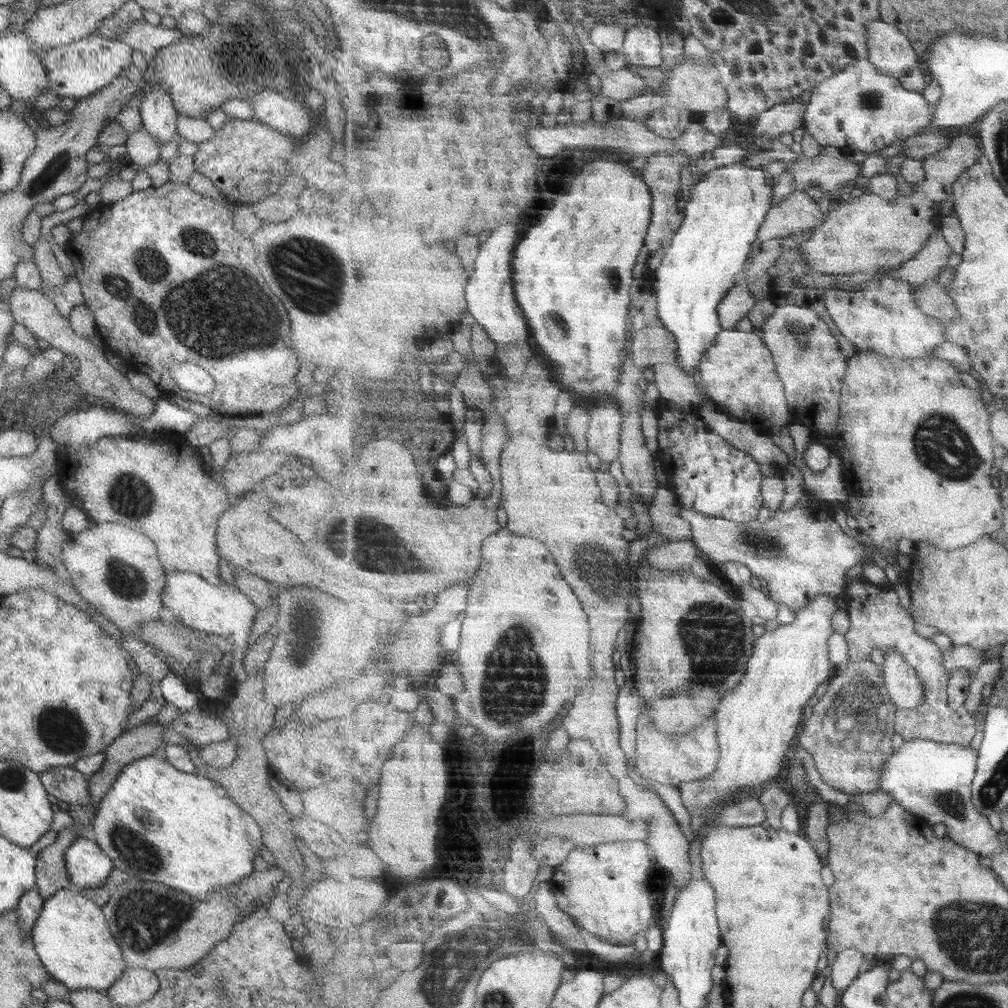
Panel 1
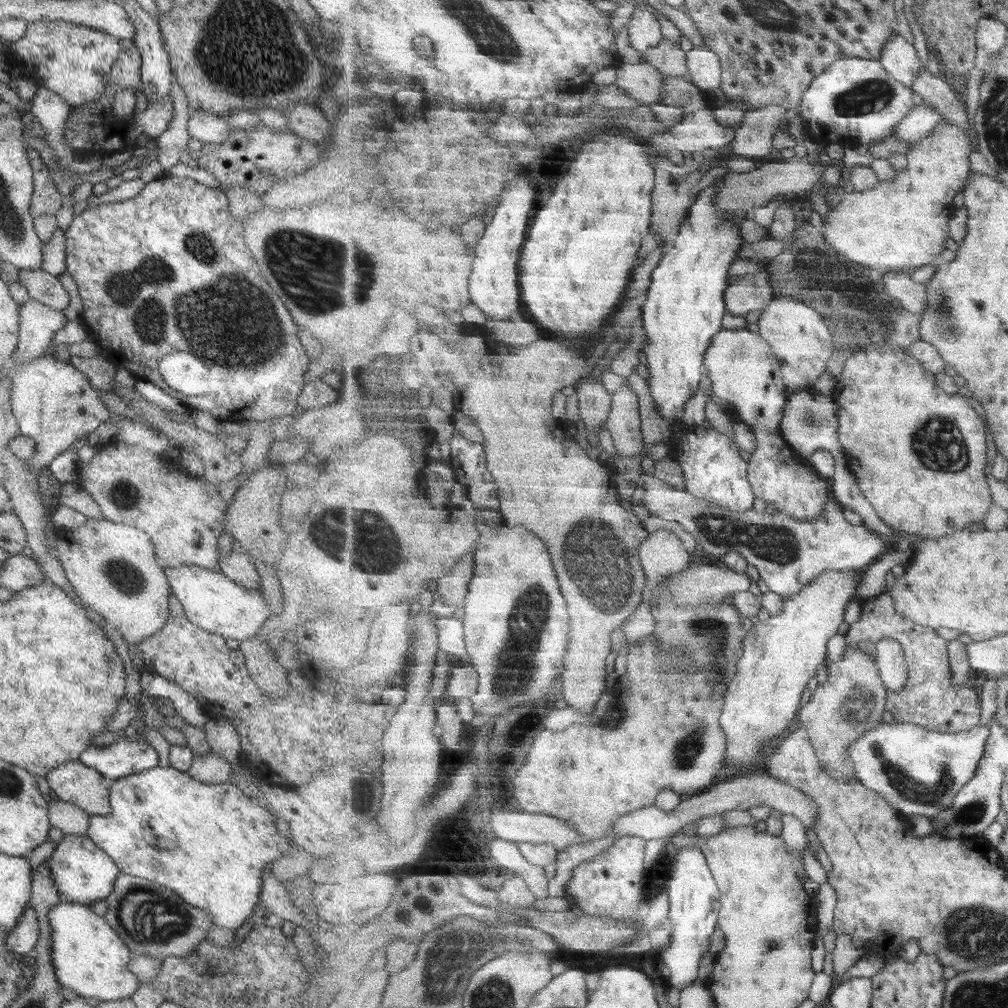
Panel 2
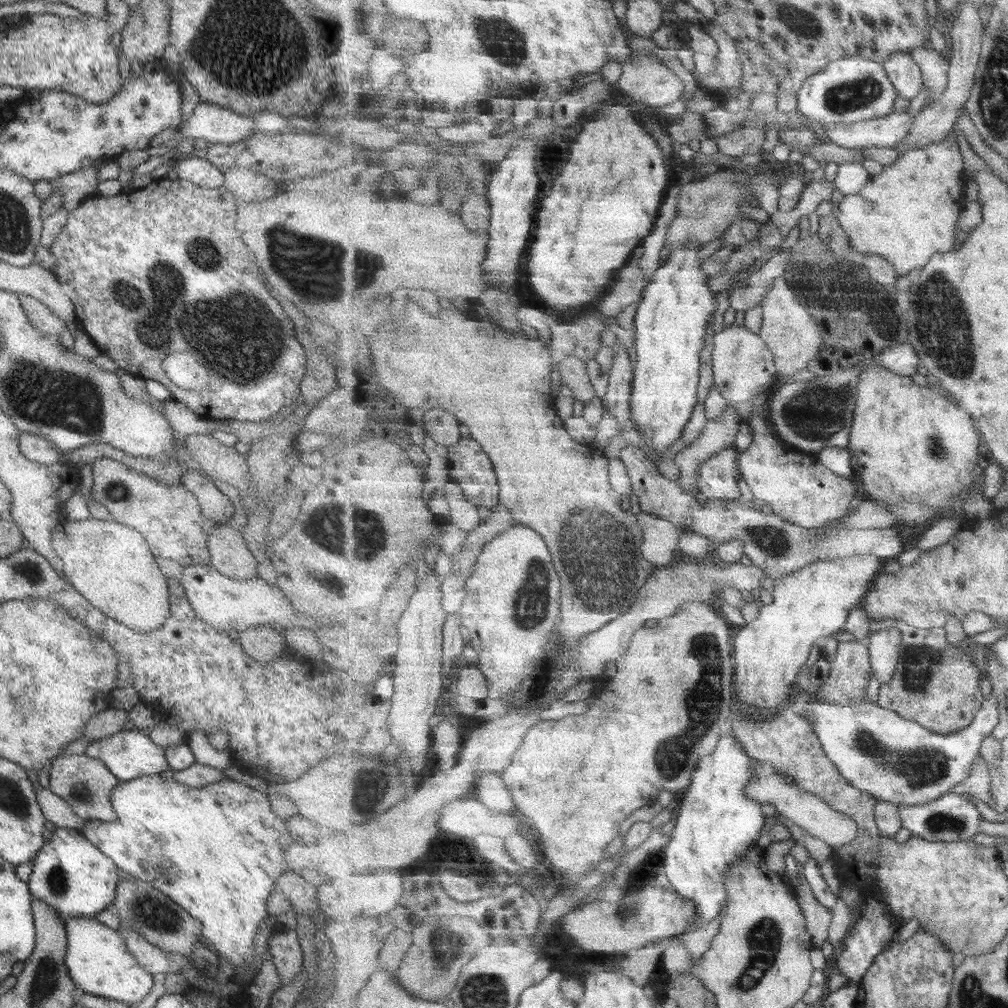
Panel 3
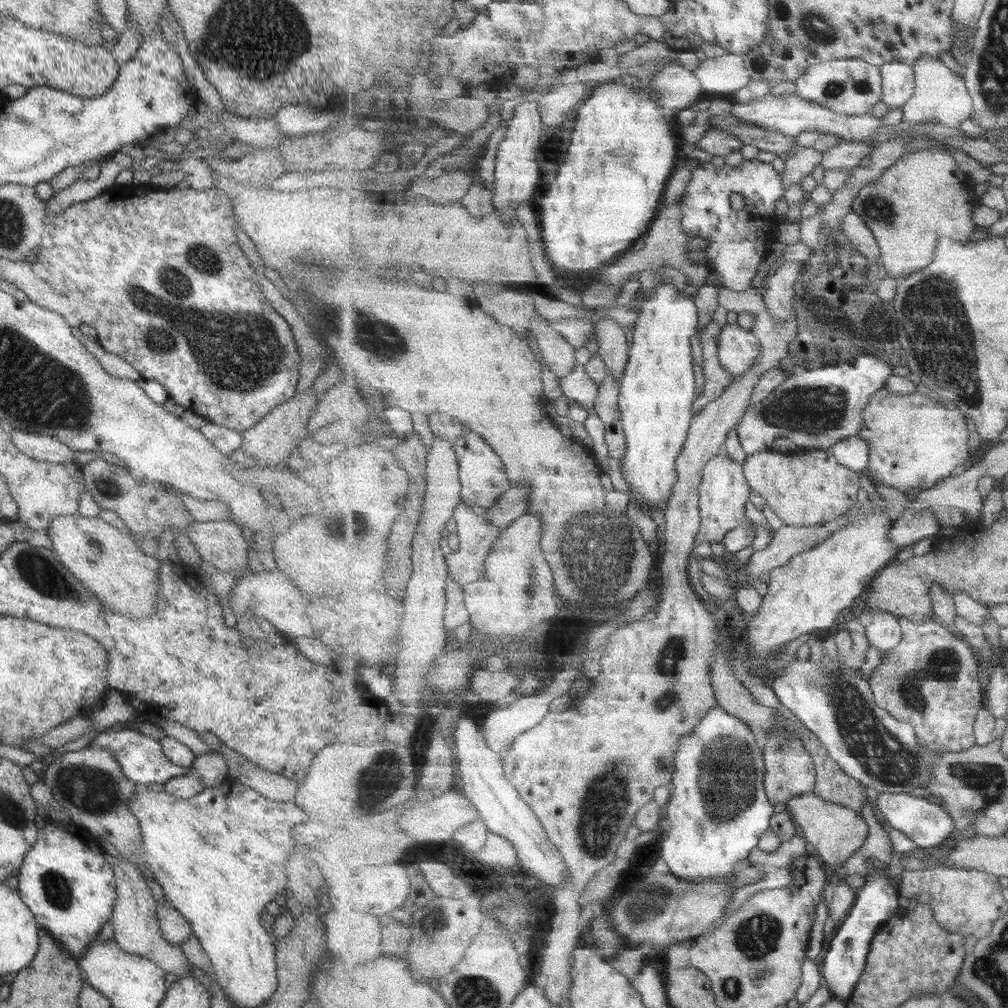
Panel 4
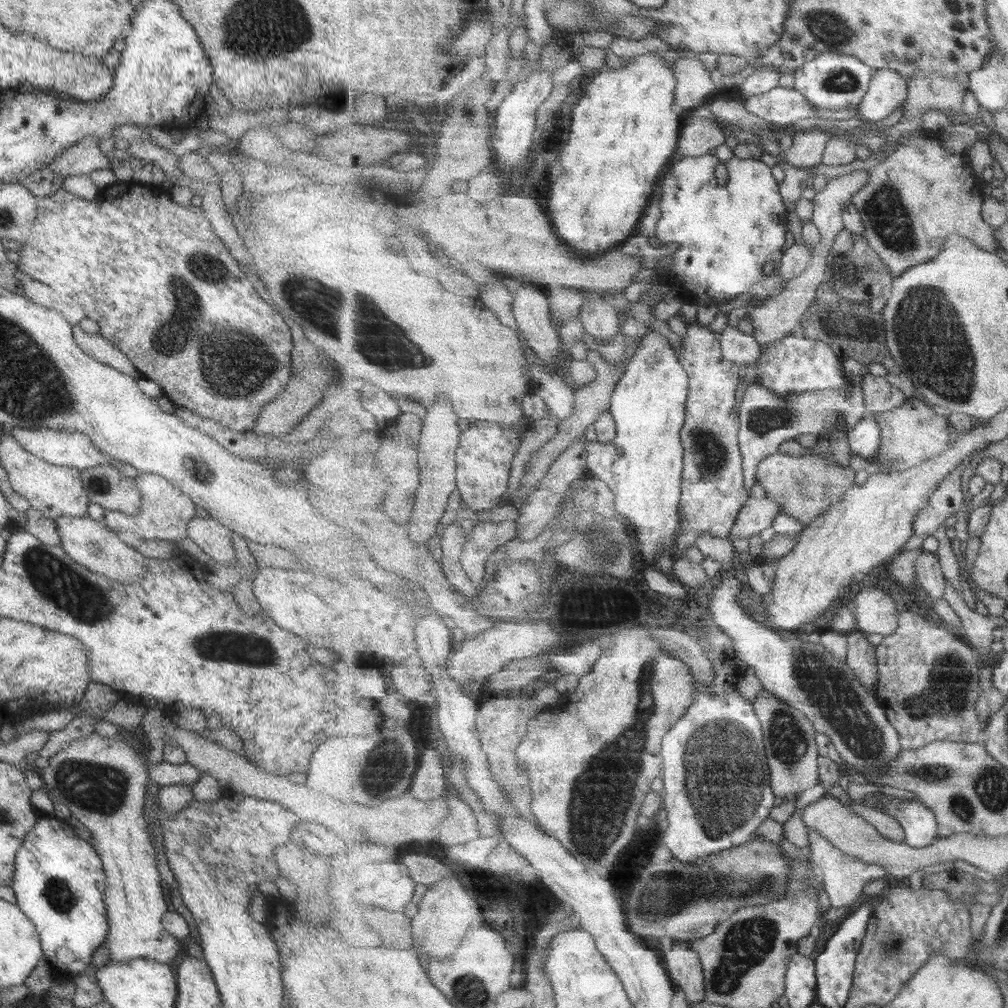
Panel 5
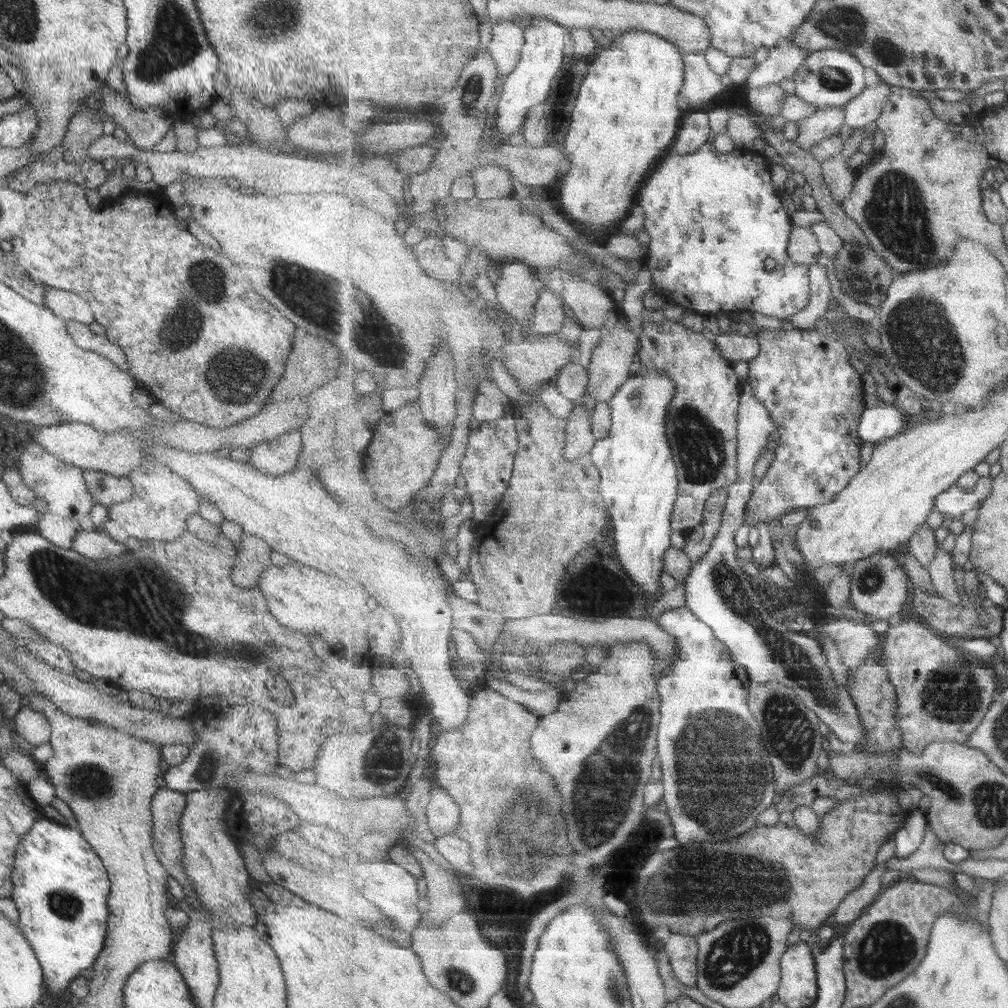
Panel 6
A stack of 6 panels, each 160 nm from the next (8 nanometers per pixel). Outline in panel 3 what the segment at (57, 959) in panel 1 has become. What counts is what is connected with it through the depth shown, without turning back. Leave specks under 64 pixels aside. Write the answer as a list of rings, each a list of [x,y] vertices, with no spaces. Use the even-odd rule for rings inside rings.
[[[65,917],[64,929],[66,932],[66,949],[63,960],[68,977],[75,985],[75,988],[83,991],[84,994],[107,998],[127,1004],[127,1006],[137,1004],[137,1002],[143,1000],[143,996],[151,988],[152,975],[135,962],[126,947],[124,938],[118,931],[98,923],[95,918],[90,919],[87,917]]]

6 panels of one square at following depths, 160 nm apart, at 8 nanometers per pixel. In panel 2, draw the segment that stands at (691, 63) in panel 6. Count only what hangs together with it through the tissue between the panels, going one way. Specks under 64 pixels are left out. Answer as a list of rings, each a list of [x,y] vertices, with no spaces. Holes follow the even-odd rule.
[[[646,60],[638,64],[619,64],[615,67],[615,84],[627,96],[635,98],[642,105],[651,106],[663,100],[665,75]]]

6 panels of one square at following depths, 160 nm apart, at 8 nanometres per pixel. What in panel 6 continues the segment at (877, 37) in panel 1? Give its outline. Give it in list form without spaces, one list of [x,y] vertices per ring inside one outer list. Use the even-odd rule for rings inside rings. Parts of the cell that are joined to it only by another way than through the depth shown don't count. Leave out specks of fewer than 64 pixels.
[[[880,80],[873,88],[868,87],[854,101],[849,102],[844,108],[846,111],[846,124],[854,129],[873,129],[876,120],[882,115],[883,107],[891,97],[889,83]]]

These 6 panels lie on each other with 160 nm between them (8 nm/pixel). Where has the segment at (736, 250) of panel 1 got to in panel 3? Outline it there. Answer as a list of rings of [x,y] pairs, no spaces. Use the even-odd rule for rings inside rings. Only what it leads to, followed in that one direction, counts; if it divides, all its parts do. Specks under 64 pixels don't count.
[[[691,241],[688,245],[671,252],[667,260],[664,259],[663,264],[649,278],[634,318],[637,362],[631,399],[632,414],[637,431],[645,439],[650,457],[665,456],[665,450],[683,434],[683,428],[691,420],[695,404],[698,402],[701,353],[708,338],[708,322],[716,310],[715,293],[709,290],[708,276],[701,271],[699,250],[698,244]]]

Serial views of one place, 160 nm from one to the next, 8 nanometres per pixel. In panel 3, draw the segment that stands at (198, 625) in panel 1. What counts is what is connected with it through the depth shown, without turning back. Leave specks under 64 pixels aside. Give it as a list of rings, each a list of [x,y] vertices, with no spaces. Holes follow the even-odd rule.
[[[210,565],[187,566],[181,570],[179,585],[183,587],[189,606],[194,613],[214,628],[240,633],[251,626],[279,624],[283,628],[309,628],[311,618],[295,614],[278,587],[267,585],[259,577],[239,581],[222,576]]]

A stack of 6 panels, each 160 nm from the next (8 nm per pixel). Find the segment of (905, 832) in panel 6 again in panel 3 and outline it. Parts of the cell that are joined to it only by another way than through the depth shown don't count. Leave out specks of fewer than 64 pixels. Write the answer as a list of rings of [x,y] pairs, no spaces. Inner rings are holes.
[[[948,792],[931,802],[911,806],[910,804],[897,804],[901,813],[903,826],[908,828],[913,836],[924,838],[931,842],[957,842],[970,841],[973,836],[982,832],[982,818],[977,806],[969,800],[968,793]]]

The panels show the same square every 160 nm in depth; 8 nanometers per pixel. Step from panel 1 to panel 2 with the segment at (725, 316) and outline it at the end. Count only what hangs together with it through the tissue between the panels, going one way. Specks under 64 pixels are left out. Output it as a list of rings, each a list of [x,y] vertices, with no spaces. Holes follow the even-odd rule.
[[[764,270],[755,275],[737,278],[735,286],[727,288],[726,311],[731,315],[744,315],[754,310],[763,310],[773,300],[773,288],[769,285],[770,274]]]

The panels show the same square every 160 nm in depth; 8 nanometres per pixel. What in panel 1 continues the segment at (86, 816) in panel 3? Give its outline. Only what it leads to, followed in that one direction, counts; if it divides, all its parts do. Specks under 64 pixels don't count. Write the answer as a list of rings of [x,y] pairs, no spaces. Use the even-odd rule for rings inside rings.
[[[49,767],[39,773],[46,794],[60,802],[85,806],[89,802],[88,779],[73,767]]]

